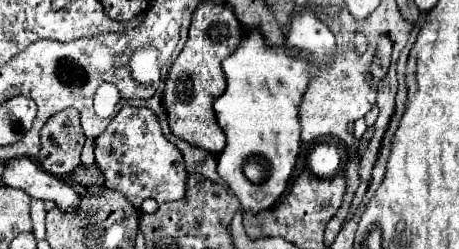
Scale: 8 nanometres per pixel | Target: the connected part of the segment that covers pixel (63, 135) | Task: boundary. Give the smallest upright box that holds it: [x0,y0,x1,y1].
[40,110,86,176]

